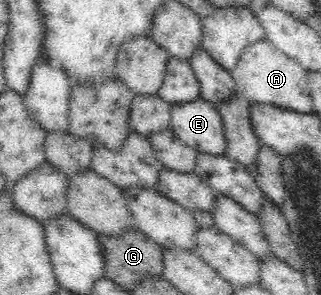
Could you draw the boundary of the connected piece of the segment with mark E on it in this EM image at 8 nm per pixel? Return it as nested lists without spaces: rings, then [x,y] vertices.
[[[201,96],[183,105],[172,105],[170,126],[178,140],[198,153],[224,155],[226,152],[221,114]]]

